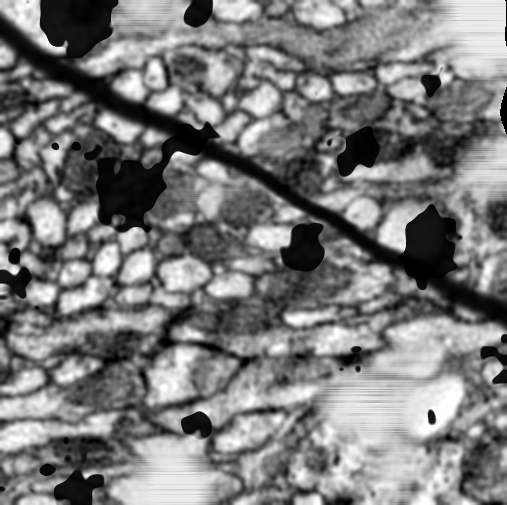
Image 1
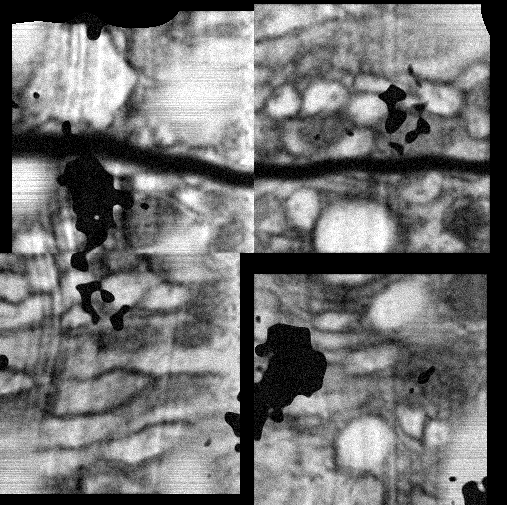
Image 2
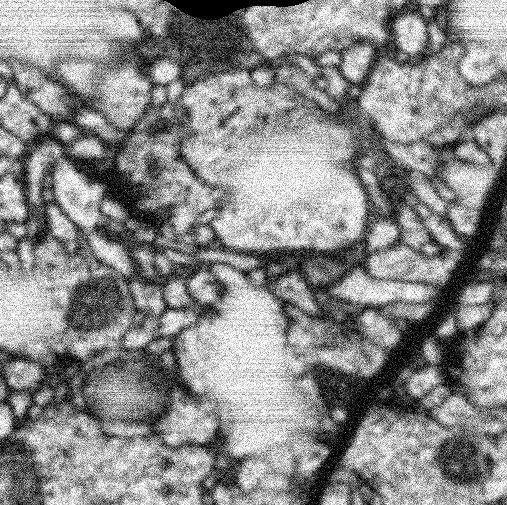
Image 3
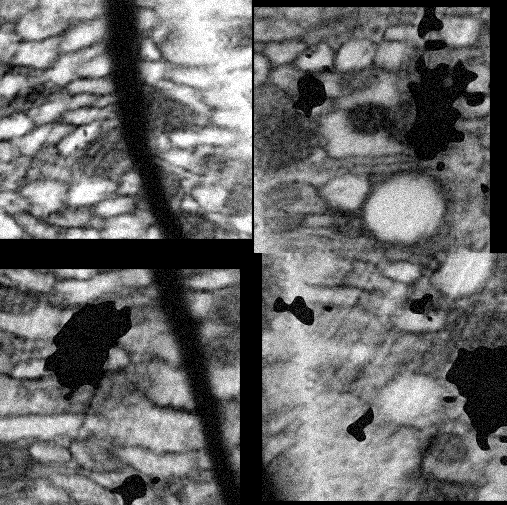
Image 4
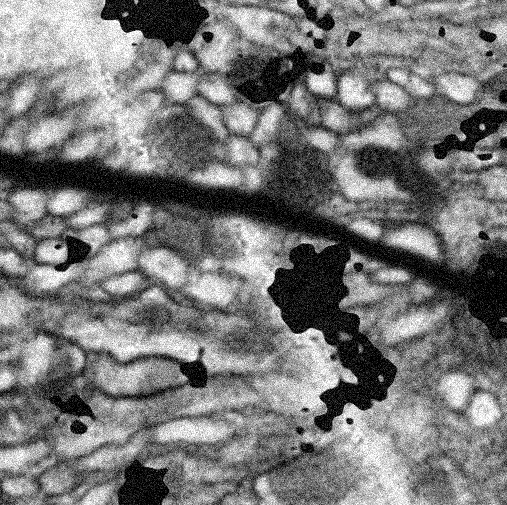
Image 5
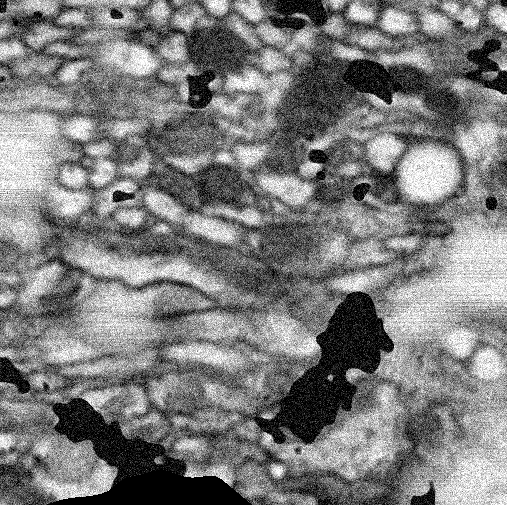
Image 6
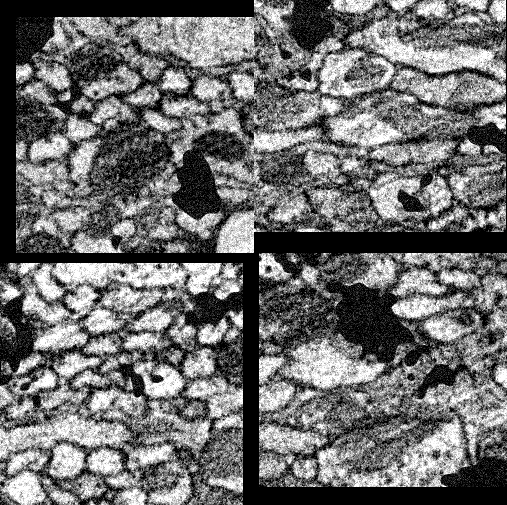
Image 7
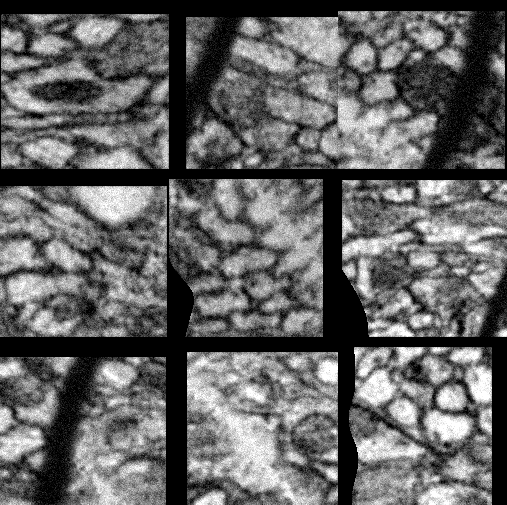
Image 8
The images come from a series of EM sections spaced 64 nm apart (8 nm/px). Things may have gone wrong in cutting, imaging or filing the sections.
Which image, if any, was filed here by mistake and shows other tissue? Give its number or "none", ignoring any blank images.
3

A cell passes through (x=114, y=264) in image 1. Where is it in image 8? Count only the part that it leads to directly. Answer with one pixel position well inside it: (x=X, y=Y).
(x=478, y=383)

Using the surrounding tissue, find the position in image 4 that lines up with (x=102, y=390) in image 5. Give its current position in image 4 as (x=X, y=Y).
(x=142, y=391)

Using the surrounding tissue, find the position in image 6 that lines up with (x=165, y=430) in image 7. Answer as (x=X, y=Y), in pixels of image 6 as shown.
(x=131, y=107)

